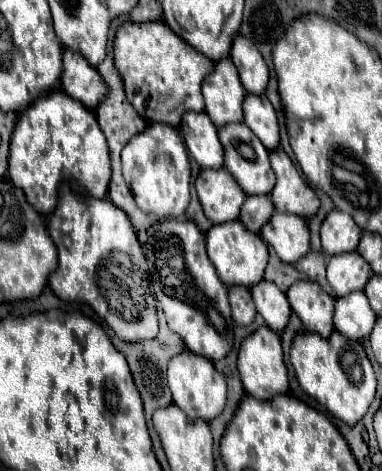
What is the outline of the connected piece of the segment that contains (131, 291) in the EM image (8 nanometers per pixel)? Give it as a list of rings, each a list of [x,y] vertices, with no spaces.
[[[68,186],[48,222],[48,234],[58,248],[58,268],[50,276],[52,292],[66,302],[86,302],[124,342],[152,340],[158,334],[156,296],[146,268],[146,256],[128,216],[110,200],[74,194]]]

